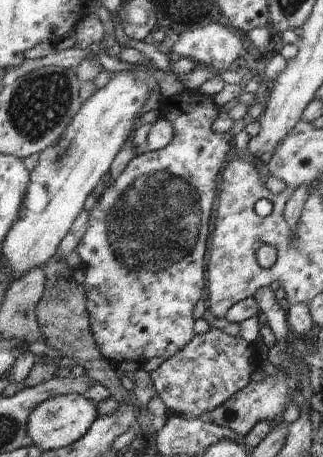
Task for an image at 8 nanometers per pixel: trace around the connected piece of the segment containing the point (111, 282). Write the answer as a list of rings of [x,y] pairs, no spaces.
[[[184,88],[181,92],[171,97],[164,98],[160,101],[157,111],[159,117],[167,120],[173,125],[174,131],[171,141],[161,149],[143,153],[135,156],[127,166],[127,169],[115,179],[112,185],[106,185],[104,193],[99,197],[95,209],[91,211],[90,220],[88,221],[87,233],[83,236],[82,242],[76,247],[81,255],[84,263],[86,294],[88,297],[87,309],[90,313],[91,329],[93,337],[99,346],[99,351],[111,361],[123,363],[123,361],[136,361],[143,363],[151,357],[163,357],[167,360],[177,353],[183,345],[188,345],[192,341],[193,333],[191,333],[191,309],[194,308],[195,302],[201,293],[203,293],[203,255],[205,255],[205,241],[209,235],[209,217],[211,206],[213,205],[215,194],[215,177],[223,161],[227,161],[231,156],[233,149],[231,148],[231,135],[227,132],[217,133],[211,130],[211,124],[217,117],[221,107],[213,103],[213,97],[197,90],[188,90]]]

